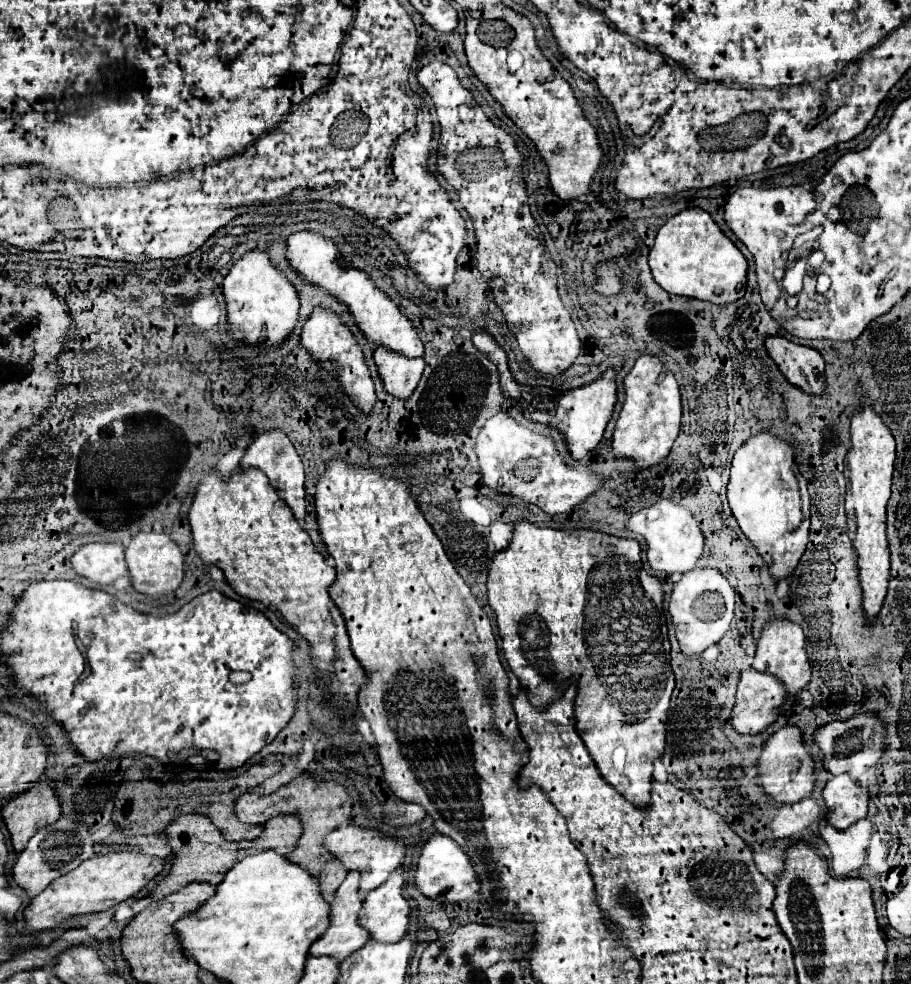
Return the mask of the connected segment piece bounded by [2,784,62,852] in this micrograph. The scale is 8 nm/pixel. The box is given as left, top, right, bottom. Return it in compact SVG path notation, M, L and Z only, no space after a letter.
M34 784L30 790L10 798L2 810L2 818L10 830L14 850L20 852L28 840L44 826L54 824L60 814L60 798L52 786Z

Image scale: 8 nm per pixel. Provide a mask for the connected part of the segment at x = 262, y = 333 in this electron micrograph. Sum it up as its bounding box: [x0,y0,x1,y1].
[222,250,298,346]

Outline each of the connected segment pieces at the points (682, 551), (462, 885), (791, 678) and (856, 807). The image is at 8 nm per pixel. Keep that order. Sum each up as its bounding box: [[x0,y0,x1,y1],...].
[[628,500,704,574],[414,832,480,902],[752,616,810,696],[822,772,870,830]]

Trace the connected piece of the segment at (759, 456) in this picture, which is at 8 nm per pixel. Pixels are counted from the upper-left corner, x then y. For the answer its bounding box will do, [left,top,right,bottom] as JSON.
[726,432,810,580]

